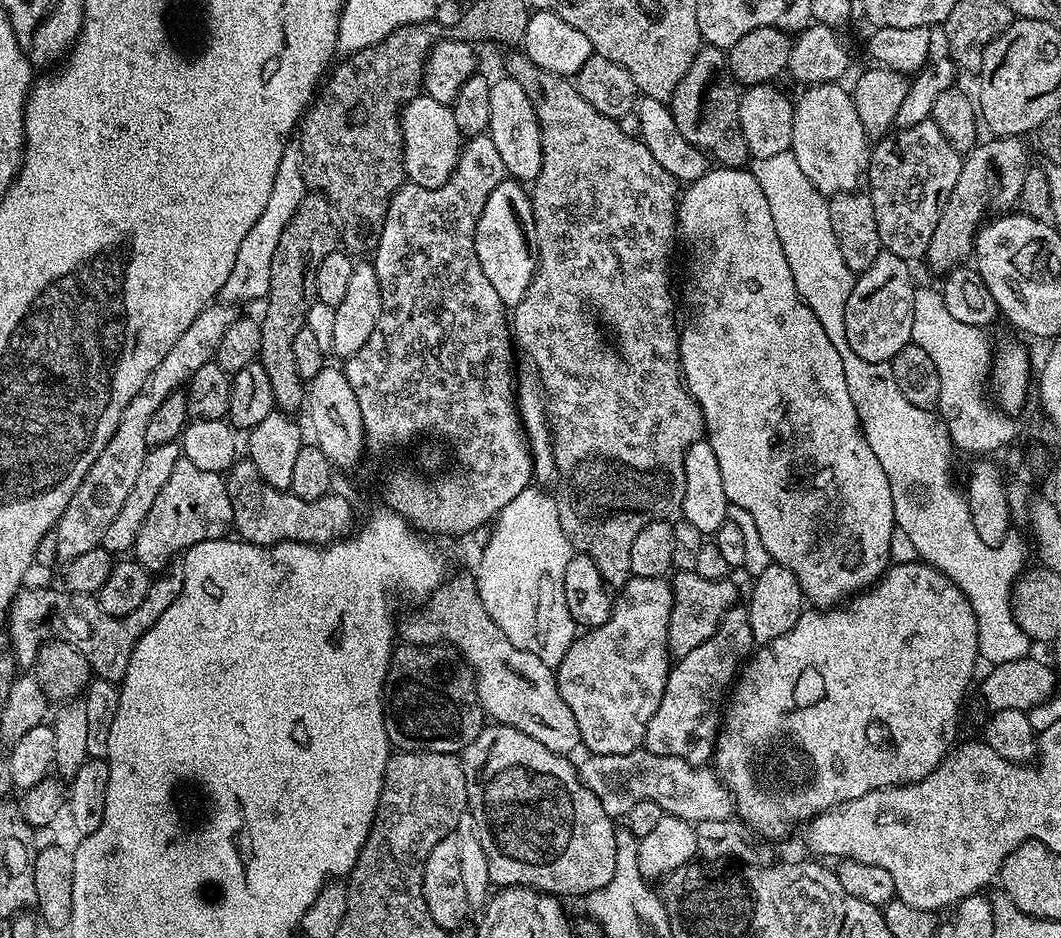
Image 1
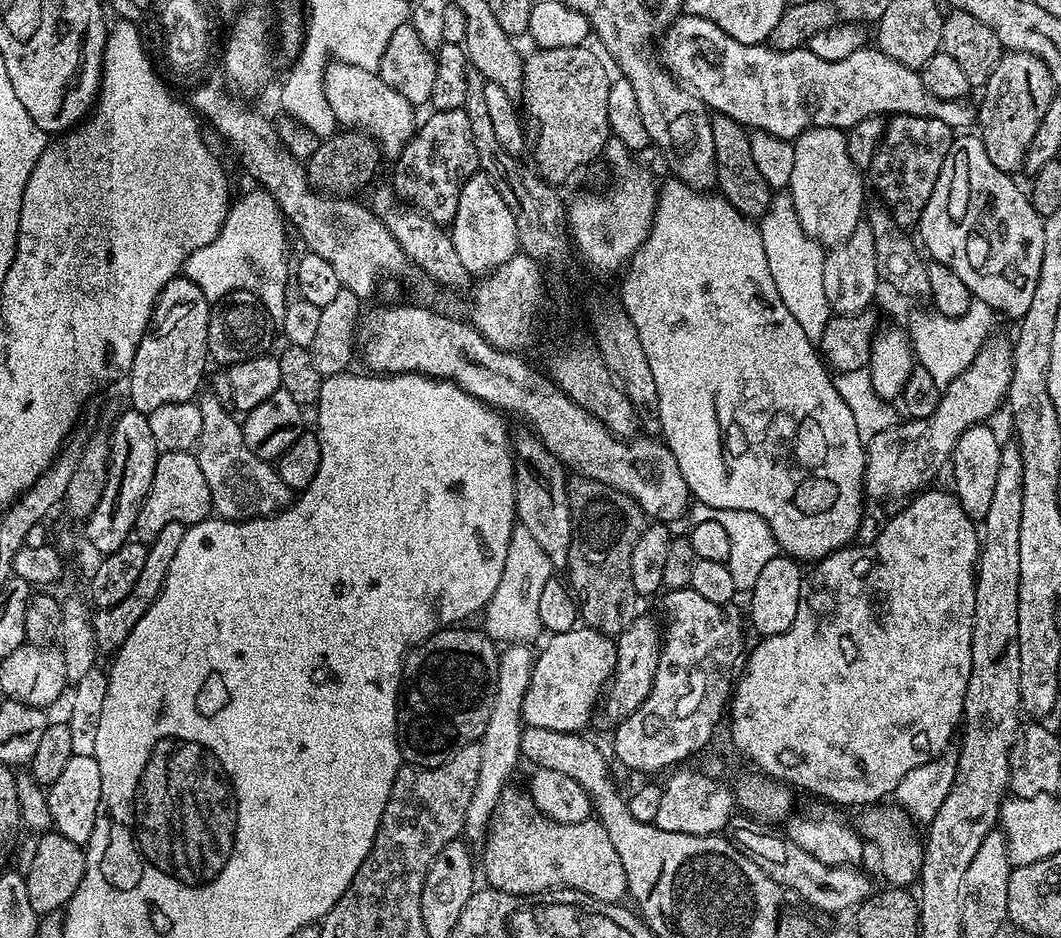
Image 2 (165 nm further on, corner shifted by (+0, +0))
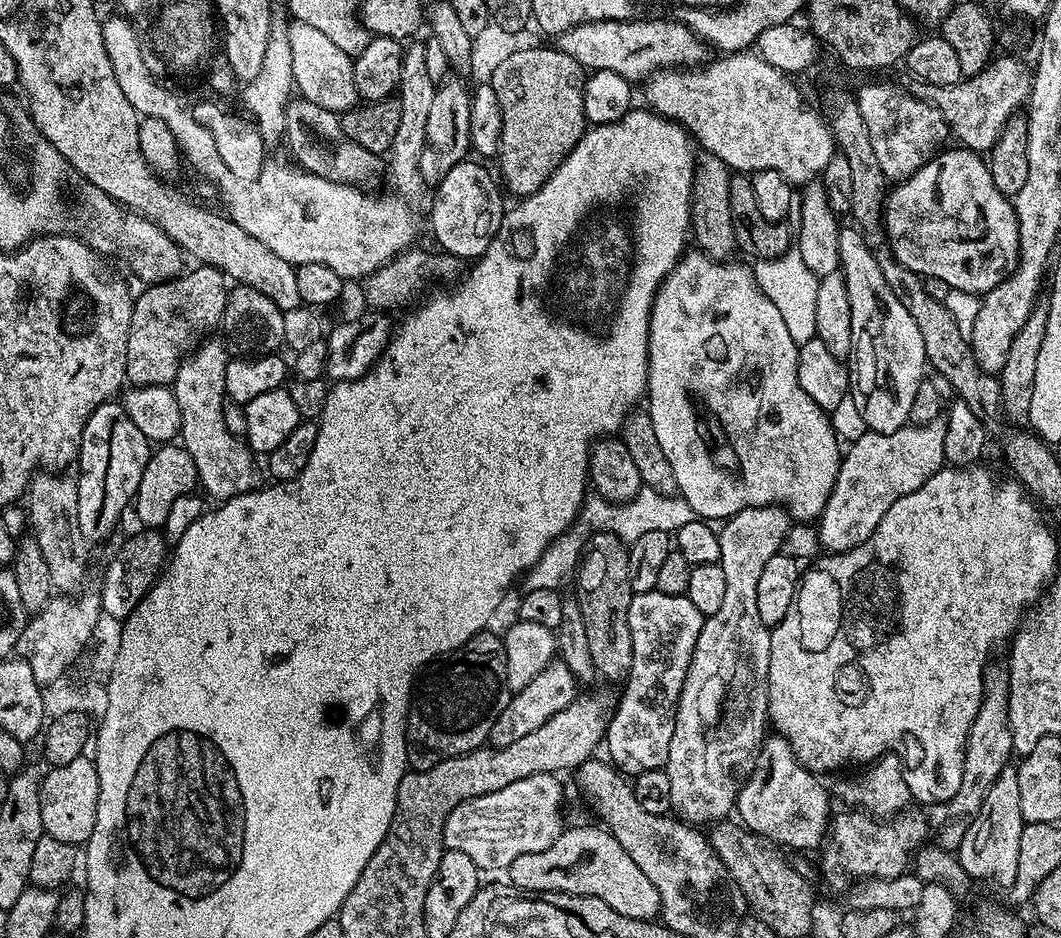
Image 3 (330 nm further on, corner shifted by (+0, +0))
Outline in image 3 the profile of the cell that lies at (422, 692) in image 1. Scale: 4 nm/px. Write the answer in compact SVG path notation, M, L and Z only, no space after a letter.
M492 630L474 634L460 648L441 656L427 669L428 677L419 681L408 705L406 739L408 742L408 762L413 769L432 768L438 762L449 760L451 756L461 756L488 744L488 735L498 719L498 714L506 710L510 693L506 682L506 650L503 639Z

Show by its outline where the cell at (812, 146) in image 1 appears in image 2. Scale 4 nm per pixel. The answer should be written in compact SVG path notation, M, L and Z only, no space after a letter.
M808 128L797 136L794 167L787 186L795 214L808 237L825 247L835 247L857 228L864 216L864 182L846 150L846 134L839 128Z

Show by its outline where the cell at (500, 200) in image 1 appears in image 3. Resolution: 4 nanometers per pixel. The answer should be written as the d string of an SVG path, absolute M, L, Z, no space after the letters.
M472 158L460 160L458 166L435 185L436 197L432 200L432 232L437 242L447 255L459 256L464 262L479 258L487 250L506 211L506 203L500 197L501 185L497 181L496 185L491 174L475 162L480 163Z

